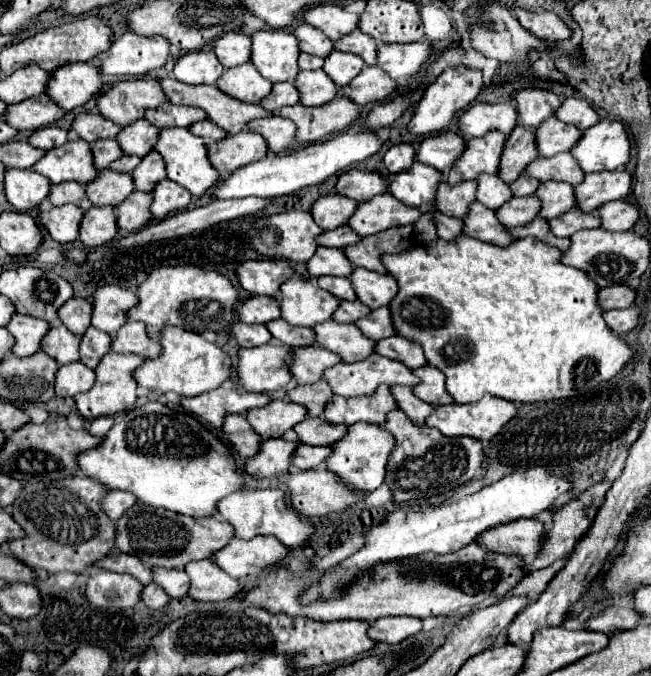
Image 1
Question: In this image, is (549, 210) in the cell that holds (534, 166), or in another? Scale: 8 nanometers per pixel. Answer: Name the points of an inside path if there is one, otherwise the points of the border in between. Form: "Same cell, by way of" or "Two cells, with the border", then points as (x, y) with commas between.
Two cells, with the border (541, 183), (548, 180), (555, 180), (567, 182), (568, 184), (571, 184), (573, 187)

